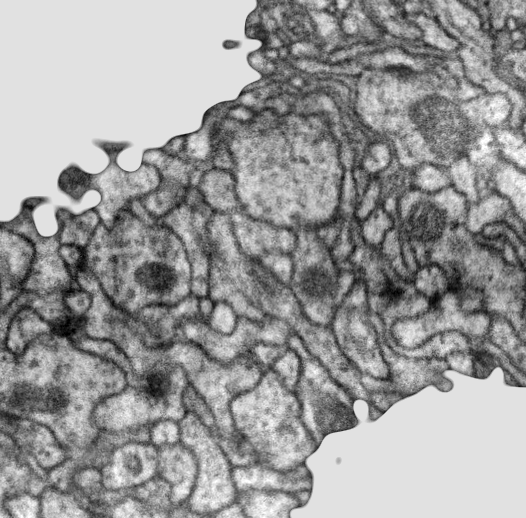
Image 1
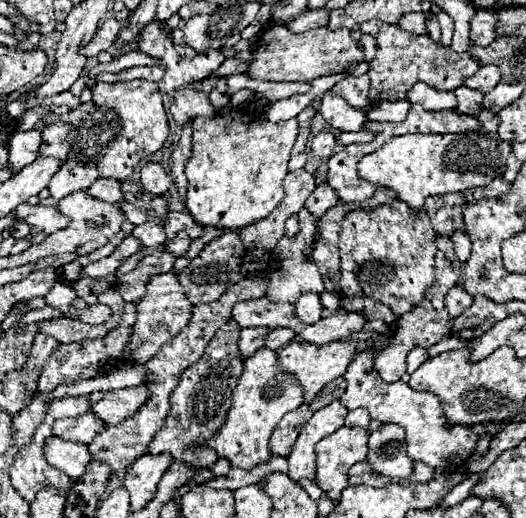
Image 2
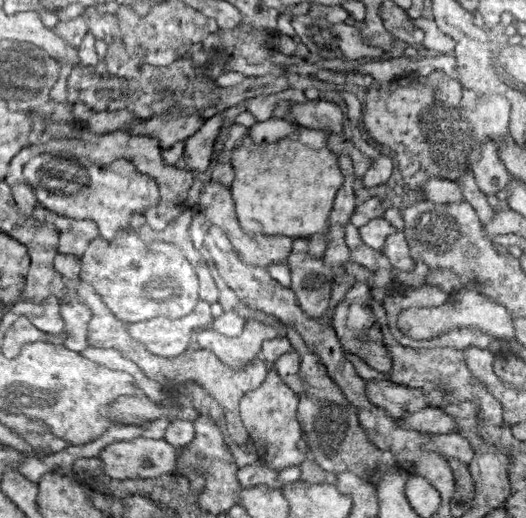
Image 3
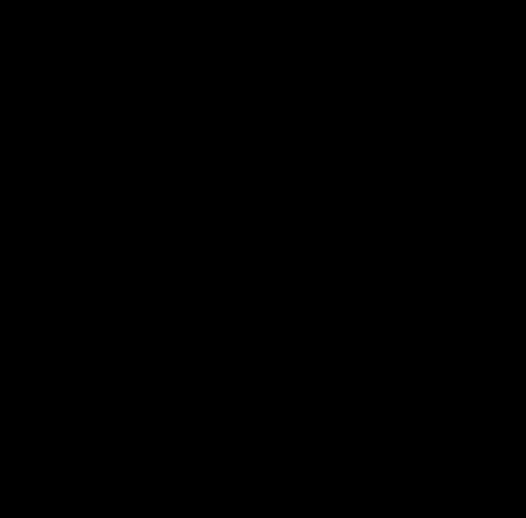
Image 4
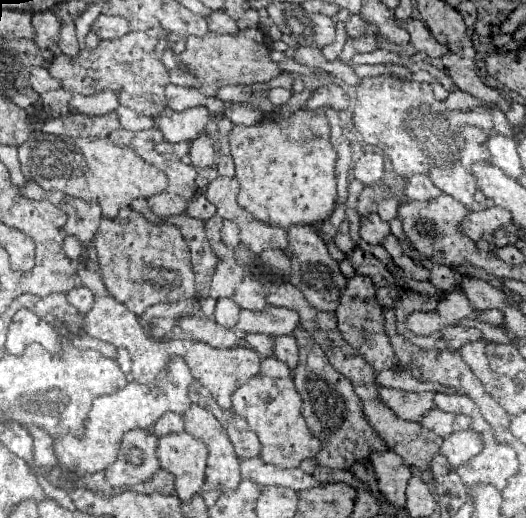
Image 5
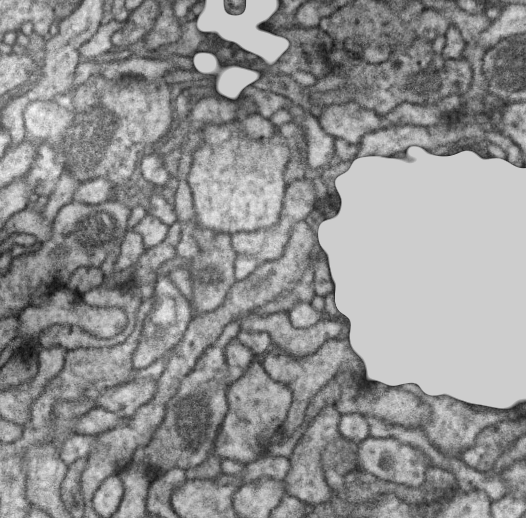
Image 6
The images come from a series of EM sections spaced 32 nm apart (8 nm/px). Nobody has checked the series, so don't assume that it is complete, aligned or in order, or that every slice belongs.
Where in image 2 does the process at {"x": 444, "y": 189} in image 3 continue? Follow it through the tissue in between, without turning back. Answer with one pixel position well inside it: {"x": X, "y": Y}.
{"x": 107, "y": 190}

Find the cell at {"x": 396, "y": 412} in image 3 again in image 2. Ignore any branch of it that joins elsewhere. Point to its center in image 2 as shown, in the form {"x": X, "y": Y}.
{"x": 111, "y": 407}

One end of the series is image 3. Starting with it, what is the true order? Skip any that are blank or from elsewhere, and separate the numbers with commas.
3, 6, 1, 5, 2

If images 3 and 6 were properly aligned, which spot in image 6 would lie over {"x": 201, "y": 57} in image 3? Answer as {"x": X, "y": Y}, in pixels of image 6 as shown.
{"x": 333, "y": 56}

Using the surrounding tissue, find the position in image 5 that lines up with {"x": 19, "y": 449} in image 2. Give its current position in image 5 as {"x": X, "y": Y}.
{"x": 509, "y": 440}

